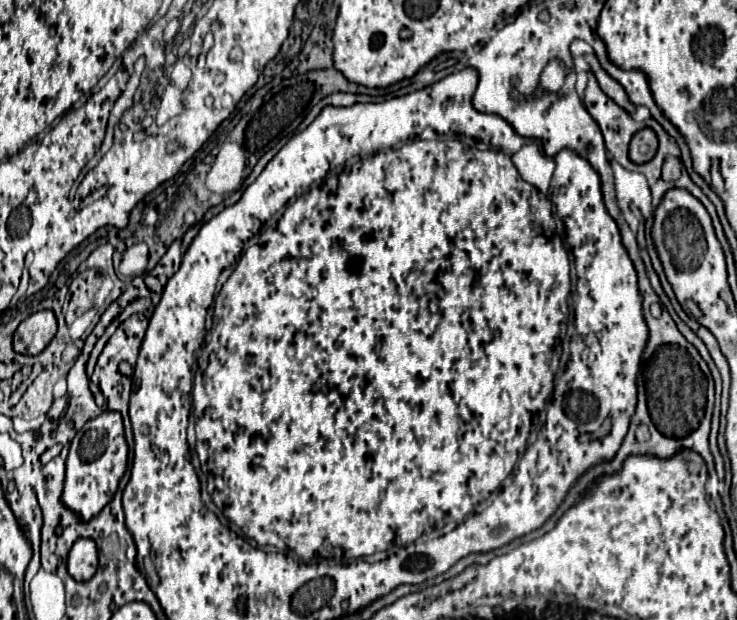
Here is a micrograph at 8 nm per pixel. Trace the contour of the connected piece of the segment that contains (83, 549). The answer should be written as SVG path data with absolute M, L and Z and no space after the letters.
M78 538L72 546L72 550L68 552L68 560L66 560L66 568L68 574L76 580L90 580L98 568L98 548L96 542L92 538Z

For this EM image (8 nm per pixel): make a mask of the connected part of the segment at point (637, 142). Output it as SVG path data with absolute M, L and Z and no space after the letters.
M644 128L636 132L630 140L630 160L634 164L644 164L652 160L652 156L656 154L656 148L658 148L656 134L650 128Z

